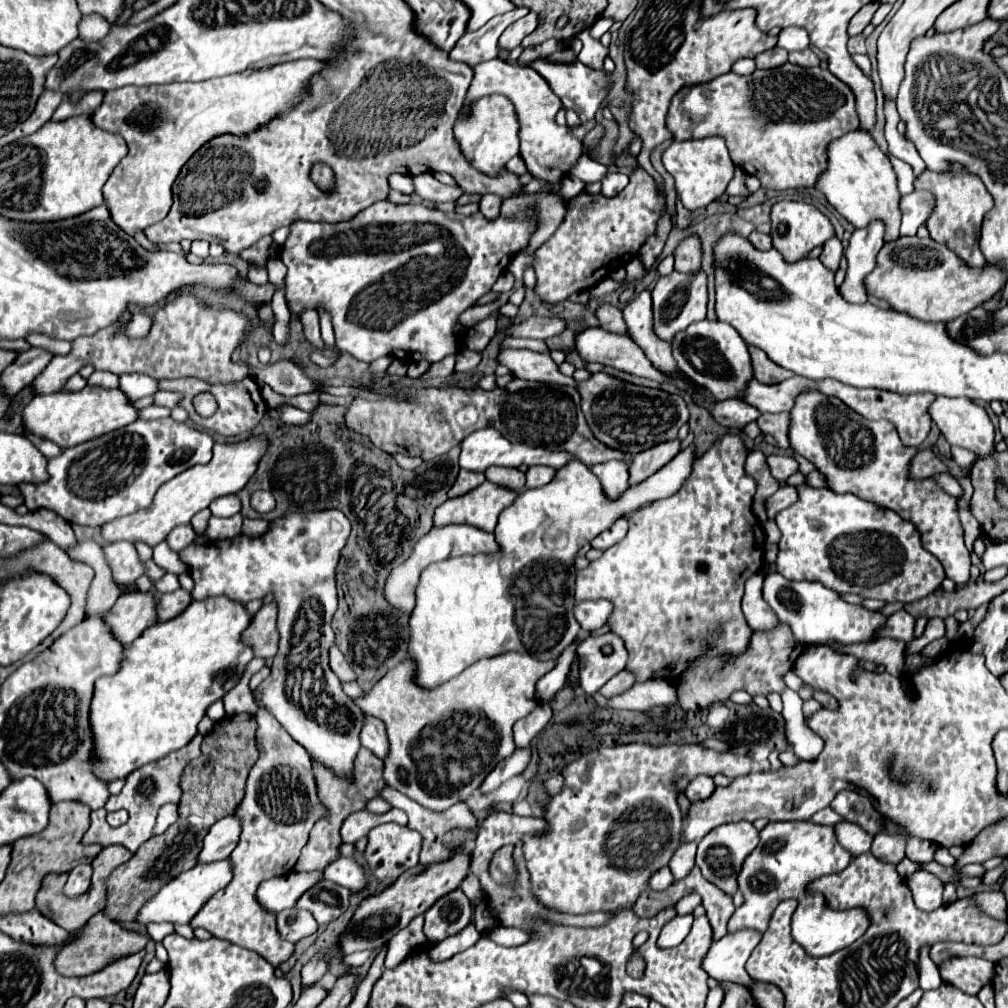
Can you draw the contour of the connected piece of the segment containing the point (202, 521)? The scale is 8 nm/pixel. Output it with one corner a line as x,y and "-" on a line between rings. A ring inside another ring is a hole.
204,509
202,513
196,513
194,517
192,517
192,527
194,527
194,531
200,535
206,527
208,527
208,519
210,519
210,509

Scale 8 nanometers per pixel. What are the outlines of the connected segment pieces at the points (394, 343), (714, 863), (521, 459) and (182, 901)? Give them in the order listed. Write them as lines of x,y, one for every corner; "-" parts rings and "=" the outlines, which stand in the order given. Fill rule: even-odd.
380,201
374,203
370,209
364,209
362,213
358,213
356,217
352,217
350,221
344,223
308,223
308,221
296,221
296,225
290,227
290,237
288,241
280,247
280,257
284,261
284,265
288,267
288,275
286,275
286,301
288,307
294,315
300,315
302,309
310,307
326,307
332,313
332,325
334,325
334,333
336,333
336,347
342,353
350,353
352,357
370,363
378,357
384,355
394,355
400,361
428,361
428,363
436,363
442,361
446,355
450,353
458,353
460,349
459,338
454,335
454,323
458,319
458,315
472,307
476,303
476,299
480,299
484,293
488,293
492,289
492,285
496,283
500,273
504,273
504,269
510,263
510,257
514,257
514,253
518,253
522,247
526,247
530,243
532,233
538,227
538,219
536,219
536,209
528,209
526,213
518,213
514,217
504,217
498,215
496,221
486,219
482,213
474,213
474,215
460,215
460,213
442,213
436,209
428,209
424,205
394,205
390,201
=
738,821
730,825
722,825
718,829
712,829
698,845
696,853
696,867
700,867
702,877
720,887
726,895
734,895
738,891
738,873
742,869
744,859
756,849
758,845
758,831
748,821
=
486,427
486,429
478,429
474,433
470,433
464,441
462,441
462,453
460,453
460,467
468,469
468,471
476,471
476,473
484,473
490,465
502,465
502,467
532,467
532,465
548,465
554,469
564,467
566,463
574,461
576,457
572,453
564,453
564,451
548,451
548,449
538,449
538,447
530,447
530,445
522,445
522,443
512,443
508,439
504,439
496,429
=
222,859
214,863
198,863
194,869
188,869
186,873
182,873
182,877
176,877
174,881
170,881
170,885
164,885
158,897
152,897
150,901
146,901
146,905
142,907
142,913
138,913
138,923
140,925
162,923
162,921
190,923
190,919
198,913
198,909
202,909
206,901
218,891
222,891
230,881
232,881
230,859

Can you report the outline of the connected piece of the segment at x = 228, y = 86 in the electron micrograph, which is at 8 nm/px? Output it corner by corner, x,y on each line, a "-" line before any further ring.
290,61
286,65
272,65
270,69
246,71
238,75
214,77
198,83
168,83
168,85
150,85
150,87
122,87
104,95
104,103
94,111
94,125
104,131
118,133
128,143
130,153
116,165
110,179
104,185
104,201
110,211
112,221
126,231
128,235
136,235
146,227
162,221
172,207
172,183
178,177
182,165
210,139
230,133
230,135
246,135
270,125
276,117
296,109
304,95
310,79
324,67
324,61

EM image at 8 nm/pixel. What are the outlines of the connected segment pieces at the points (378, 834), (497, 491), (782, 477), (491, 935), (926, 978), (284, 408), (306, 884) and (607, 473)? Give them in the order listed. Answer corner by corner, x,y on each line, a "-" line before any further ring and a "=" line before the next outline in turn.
384,823
370,831
364,859
376,879
398,879
406,869
418,865
420,843
420,833
398,823
=
484,481
470,493
448,499
436,509
434,525
450,525
450,523
468,523
480,527
484,531
494,531
498,515
514,503
518,497
516,491
500,487
496,483
=
772,455
768,459
770,471
778,481
786,481
792,473
798,471
798,463
790,455
=
498,927
498,929
484,933
484,937
504,947
516,947
516,945
526,943
530,939
530,933
526,933
524,929
516,929
516,927
=
930,945
920,947
920,989
922,991
930,991
930,989
938,989
942,985
942,979
938,975
938,967
936,963
928,957
=
287,404
279,405
277,407
277,412
281,421
288,424
304,425
310,419
309,413
=
322,871
286,873
282,877
268,879
258,887
258,901
272,913
280,913
282,909
294,907
302,893
312,889
322,879
324,879
=
606,461
592,467
592,473
602,481
608,497
618,497
628,489
628,467
630,461

